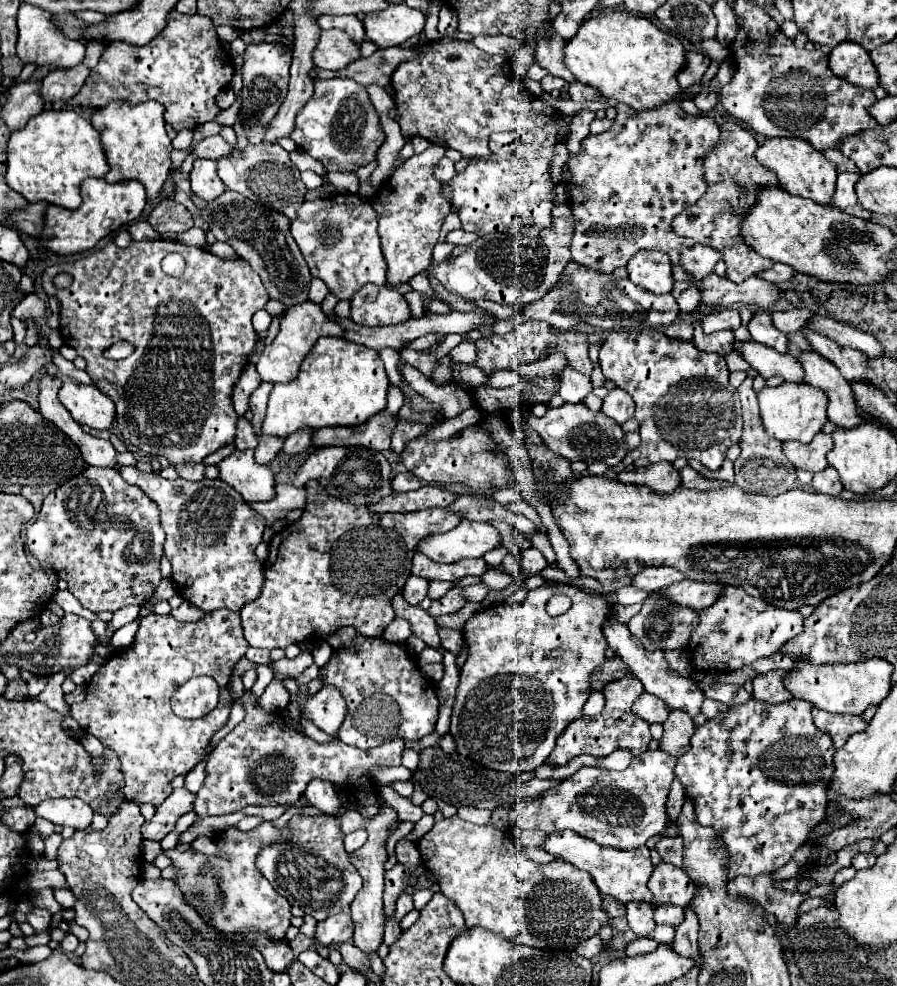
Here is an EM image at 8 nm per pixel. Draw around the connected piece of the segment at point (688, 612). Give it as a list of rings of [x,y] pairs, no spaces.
[[[650,592],[642,602],[642,610],[626,624],[646,650],[686,650],[694,628],[700,624],[700,612],[692,606],[680,606],[662,592]]]

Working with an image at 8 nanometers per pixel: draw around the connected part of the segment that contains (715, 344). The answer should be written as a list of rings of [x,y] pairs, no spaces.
[[[694,320],[694,338],[692,342],[700,348],[700,350],[708,350],[708,352],[717,352],[723,356],[728,356],[732,352],[732,344],[735,338],[732,331],[722,330],[712,334],[704,334],[700,328],[700,322]]]

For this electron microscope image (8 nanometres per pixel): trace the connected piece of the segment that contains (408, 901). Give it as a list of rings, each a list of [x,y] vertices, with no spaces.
[[[402,894],[402,896],[398,898],[396,904],[398,904],[398,908],[396,908],[396,916],[394,916],[394,918],[400,922],[400,920],[402,920],[402,918],[404,918],[412,908],[414,908],[414,904],[412,904],[412,896]]]

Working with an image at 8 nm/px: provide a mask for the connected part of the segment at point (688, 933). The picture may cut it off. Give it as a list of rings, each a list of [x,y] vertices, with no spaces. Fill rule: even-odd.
[[[686,906],[686,920],[676,928],[674,938],[674,950],[684,956],[700,956],[698,952],[698,918],[694,918],[694,912],[690,906]]]

